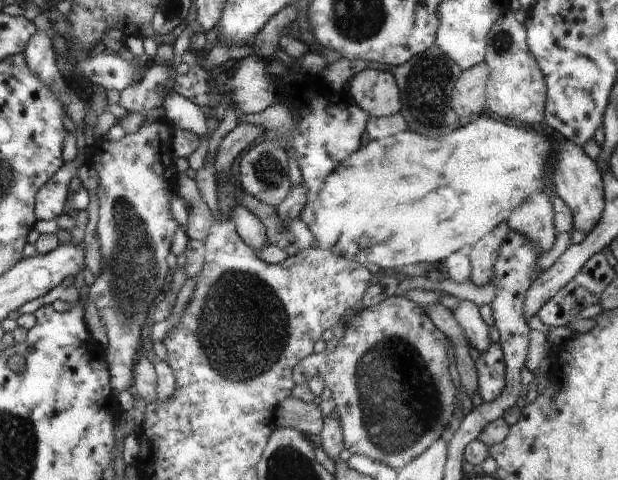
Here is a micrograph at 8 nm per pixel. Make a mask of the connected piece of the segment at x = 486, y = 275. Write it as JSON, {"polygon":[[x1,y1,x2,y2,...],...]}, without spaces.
{"polygon":[[507,222,499,223,496,229,484,236,470,251,468,257,471,261,471,280,477,286,488,284,494,275,493,267,496,263,500,246,510,230]]}

